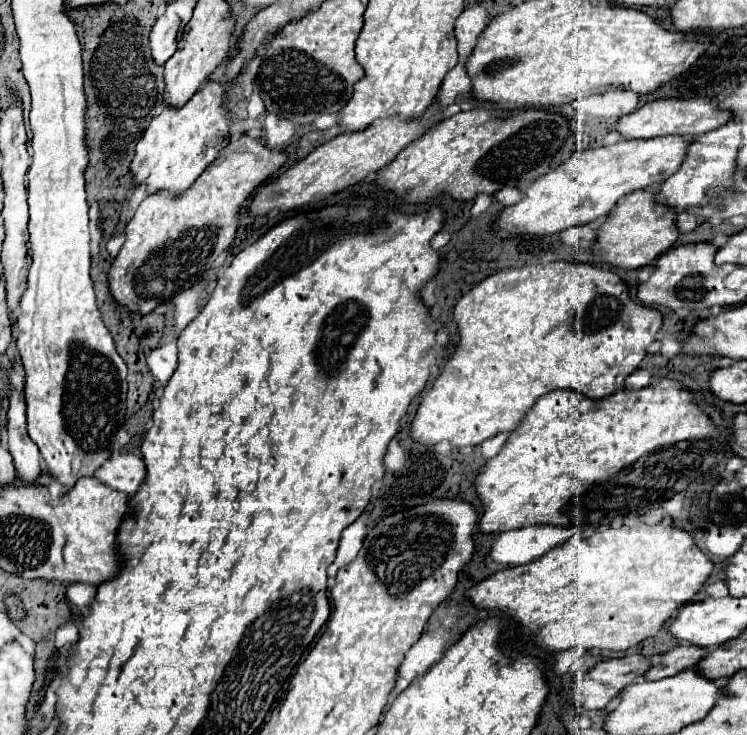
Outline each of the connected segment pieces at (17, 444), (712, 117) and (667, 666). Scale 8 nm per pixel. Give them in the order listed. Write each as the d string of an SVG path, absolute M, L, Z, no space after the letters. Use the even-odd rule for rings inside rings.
M19 360L13 362L9 370L11 378L11 396L9 396L9 452L15 462L17 478L21 484L37 484L41 478L41 454L39 448L31 442L27 434L27 420L25 420L25 400L19 388L23 386L23 366Z
M697 96L697 98L667 98L667 100L653 100L645 104L643 108L635 110L633 114L627 114L619 118L615 130L621 132L625 138L653 138L653 136L665 136L665 134L681 134L681 136L701 136L709 130L715 130L723 126L731 118L729 110L723 110L713 102L709 96Z
M677 646L669 652L663 654L663 660L659 664L655 664L647 678L649 680L659 680L659 678L667 678L673 674L679 674L687 668L695 668L697 662L707 654L709 650L699 648L699 646Z

